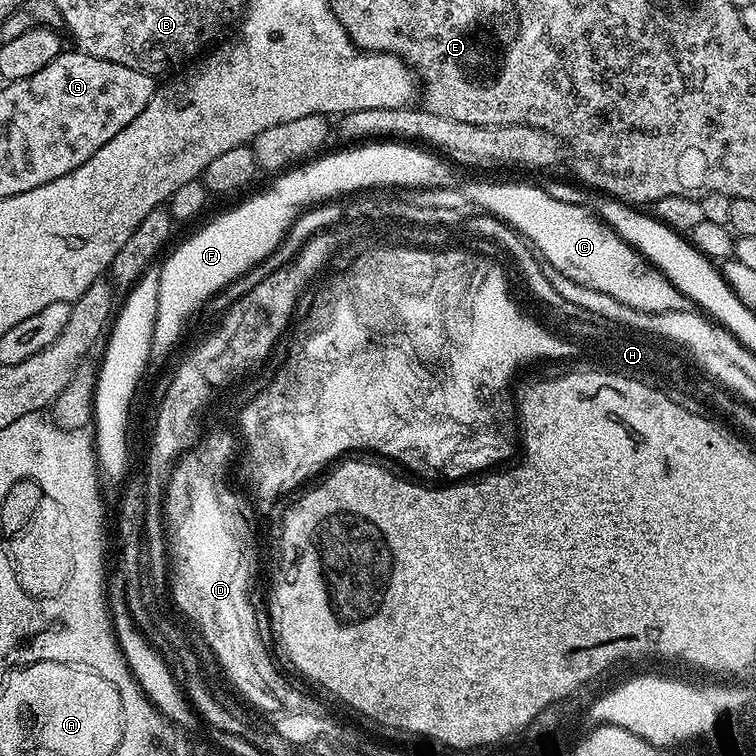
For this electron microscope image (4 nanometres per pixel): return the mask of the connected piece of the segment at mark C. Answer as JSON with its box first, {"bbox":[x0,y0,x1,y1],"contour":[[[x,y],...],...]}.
{"bbox":[398,184,640,306],"contour":[[[468,184],[465,188],[460,187],[415,188],[411,192],[402,190],[398,193],[398,200],[404,206],[414,203],[416,206],[434,206],[435,209],[451,209],[456,212],[496,217],[511,225],[539,253],[543,263],[554,266],[554,270],[566,274],[566,278],[578,282],[578,286],[590,286],[590,290],[610,294],[610,298],[618,298],[618,302],[626,302],[630,306],[640,304],[640,296],[632,296],[632,288],[628,288],[628,280],[632,280],[632,276],[628,276],[628,260],[632,260],[632,256],[628,256],[628,250],[631,245],[611,226],[604,223],[595,211],[587,212],[587,207],[559,201],[552,198],[543,187],[535,188],[532,184]]]}

